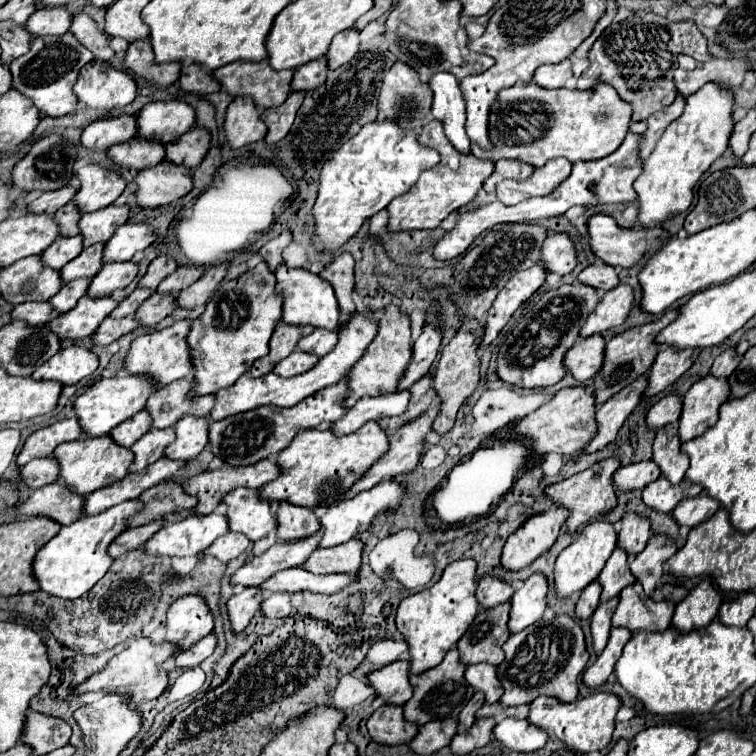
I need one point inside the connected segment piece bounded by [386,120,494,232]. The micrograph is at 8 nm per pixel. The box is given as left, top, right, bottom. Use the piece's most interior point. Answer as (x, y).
(455, 180)

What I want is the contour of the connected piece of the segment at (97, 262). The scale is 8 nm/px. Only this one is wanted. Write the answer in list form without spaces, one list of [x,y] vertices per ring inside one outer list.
[[[94,244],[84,248],[74,260],[70,260],[62,270],[62,282],[70,282],[76,278],[94,278],[102,268],[102,248],[104,244]]]

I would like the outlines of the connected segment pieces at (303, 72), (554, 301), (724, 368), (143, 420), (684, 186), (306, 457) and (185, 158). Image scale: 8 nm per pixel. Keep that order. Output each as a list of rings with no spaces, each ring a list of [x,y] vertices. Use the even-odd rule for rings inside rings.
[[[326,58],[312,60],[310,64],[302,64],[302,68],[296,68],[296,74],[292,80],[292,90],[318,88],[318,84],[326,82],[326,72],[328,72]]]
[[[564,284],[556,290],[544,292],[536,304],[526,306],[526,310],[514,314],[508,322],[506,338],[502,336],[498,344],[498,360],[496,360],[496,376],[502,382],[508,382],[518,388],[548,388],[560,382],[566,374],[562,368],[562,356],[568,348],[580,338],[578,328],[586,322],[586,316],[598,304],[598,292],[594,288],[586,288],[584,284]]]
[[[728,348],[728,350],[724,350],[724,352],[714,360],[714,366],[712,366],[712,372],[710,372],[710,374],[718,376],[718,378],[728,378],[728,376],[736,370],[738,362],[740,362],[740,358],[738,358],[738,354],[736,354],[736,348]]]
[[[142,410],[142,412],[134,414],[132,418],[128,418],[126,422],[112,428],[108,434],[118,446],[130,448],[130,444],[134,444],[138,438],[142,438],[148,430],[150,430],[150,416],[146,410]]]
[[[706,84],[686,100],[682,116],[666,128],[654,152],[644,162],[642,174],[634,182],[640,208],[638,222],[642,228],[662,224],[690,208],[696,182],[712,166],[712,162],[728,150],[728,136],[732,128],[732,100],[732,92],[720,90],[716,84]]]
[[[364,424],[352,434],[336,438],[328,428],[326,430],[302,430],[288,448],[278,454],[278,468],[280,476],[270,484],[258,488],[258,496],[268,502],[290,502],[294,506],[308,506],[322,504],[322,500],[334,500],[338,492],[346,492],[382,452],[386,452],[386,432],[376,424]]]
[[[194,126],[178,140],[166,144],[166,160],[186,168],[196,168],[208,154],[208,150],[210,150],[210,132],[206,128]]]

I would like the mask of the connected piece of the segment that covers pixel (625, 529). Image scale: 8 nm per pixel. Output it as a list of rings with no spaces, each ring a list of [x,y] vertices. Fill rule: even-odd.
[[[626,514],[620,522],[618,548],[624,548],[630,558],[634,558],[646,546],[650,538],[650,520],[640,514]]]

